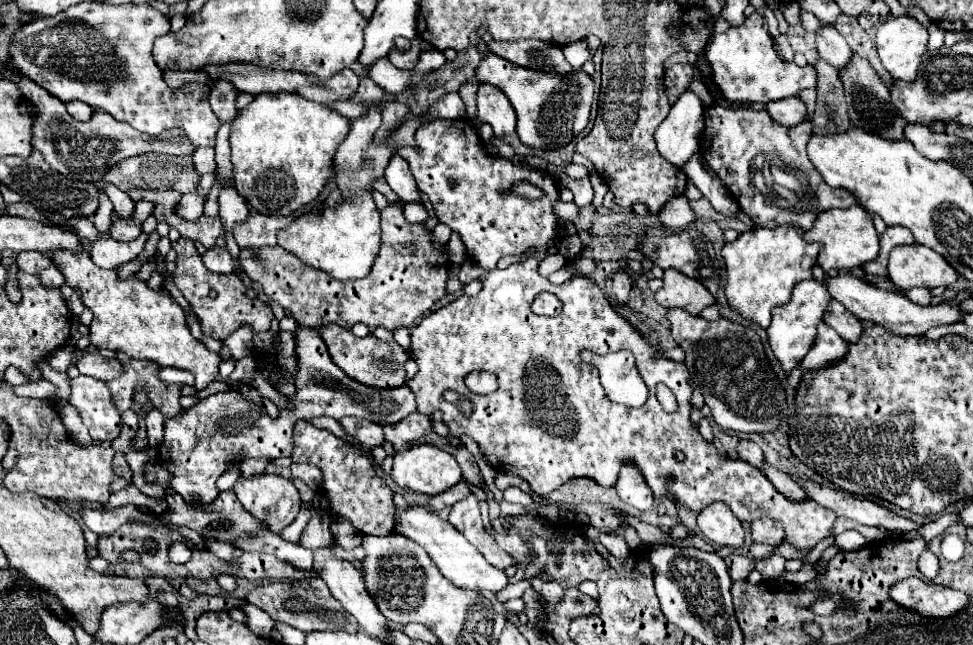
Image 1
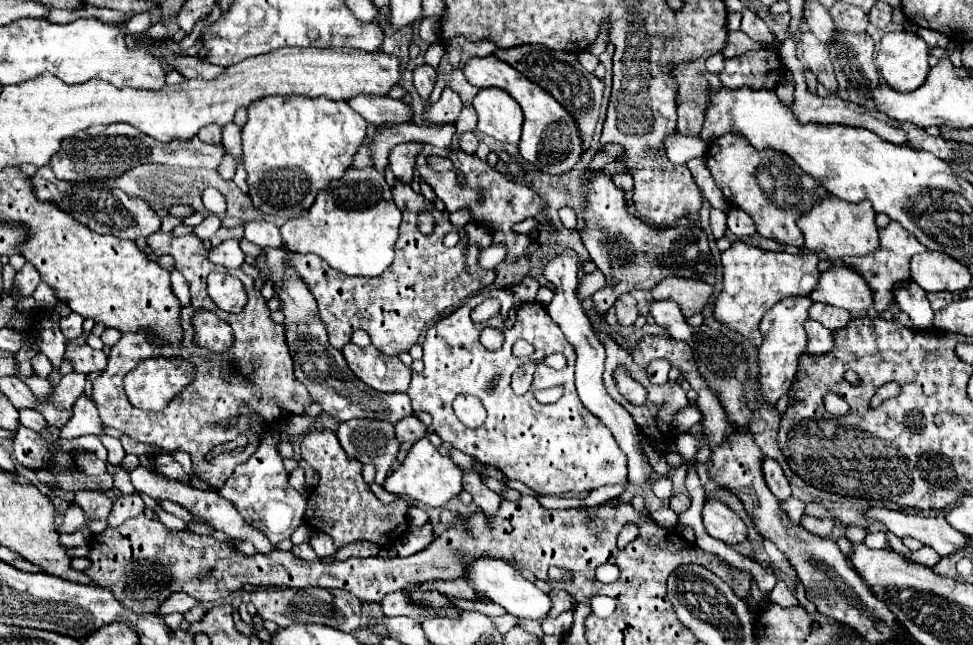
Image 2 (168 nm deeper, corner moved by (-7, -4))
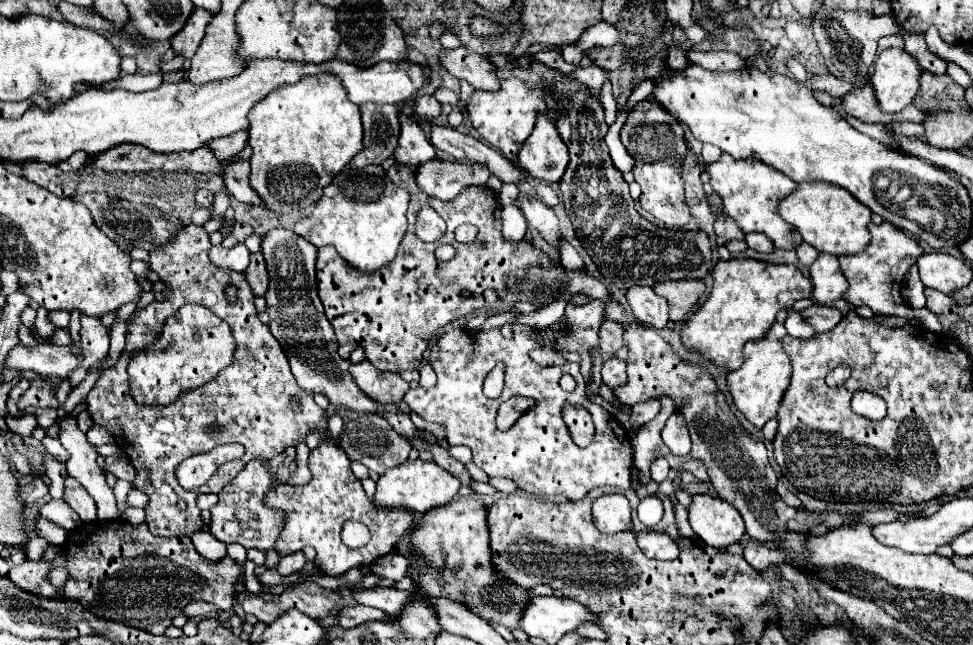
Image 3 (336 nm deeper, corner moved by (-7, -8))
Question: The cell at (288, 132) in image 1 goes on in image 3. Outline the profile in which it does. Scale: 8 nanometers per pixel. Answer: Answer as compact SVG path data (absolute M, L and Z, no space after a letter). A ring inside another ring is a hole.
M333 74L303 76L297 84L285 84L261 100L249 116L249 146L253 148L251 156L251 186L263 198L267 210L289 214L313 206L321 196L323 188L331 184L337 168L349 164L349 160L363 150L363 126L361 112L347 98L347 90L341 80Z

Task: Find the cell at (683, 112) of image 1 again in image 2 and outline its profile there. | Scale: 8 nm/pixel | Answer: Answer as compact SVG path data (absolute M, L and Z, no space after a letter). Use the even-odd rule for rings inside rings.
M671 132L665 136L665 156L673 164L687 164L689 160L701 158L707 152L707 142L701 134L697 136L685 136L681 132Z

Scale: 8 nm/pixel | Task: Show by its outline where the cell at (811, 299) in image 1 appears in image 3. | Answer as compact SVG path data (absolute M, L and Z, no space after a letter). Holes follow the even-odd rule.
M773 324L765 336L765 340L755 344L745 344L743 348L743 366L727 376L727 390L735 402L735 406L743 412L747 422L751 422L755 428L763 428L763 424L777 416L779 402L783 398L783 392L789 386L791 378L791 364L787 360L787 354L783 352L783 346L779 340L787 334L783 324Z

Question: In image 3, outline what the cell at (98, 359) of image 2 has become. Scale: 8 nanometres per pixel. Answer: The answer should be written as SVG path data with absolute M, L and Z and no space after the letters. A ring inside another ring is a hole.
M19 342L15 348L9 350L5 366L17 370L33 370L43 376L65 378L71 374L73 368L79 366L79 360L81 360L79 348L55 346L47 342L29 348Z

